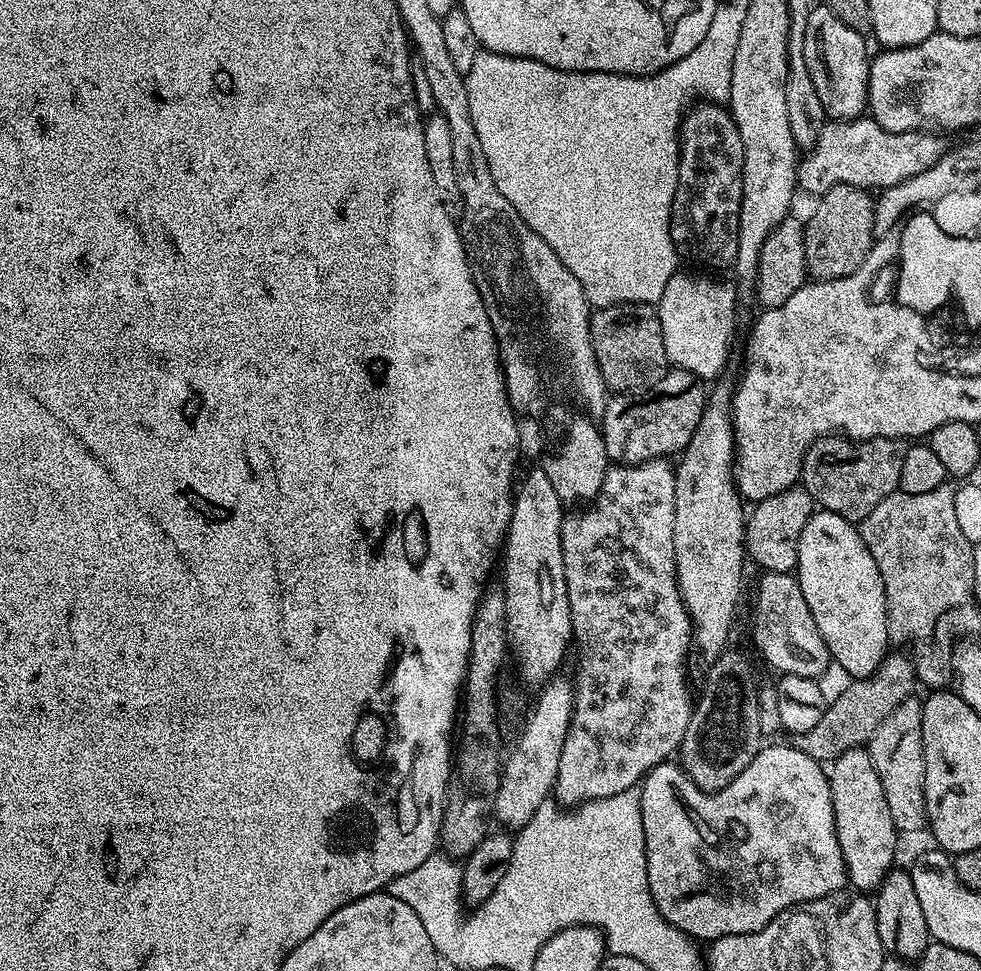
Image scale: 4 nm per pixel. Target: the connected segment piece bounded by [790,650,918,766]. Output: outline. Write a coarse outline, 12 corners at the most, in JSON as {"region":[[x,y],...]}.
{"region":[[896,650],[873,676],[791,737],[822,766],[865,747],[890,710],[917,691],[912,657]]}

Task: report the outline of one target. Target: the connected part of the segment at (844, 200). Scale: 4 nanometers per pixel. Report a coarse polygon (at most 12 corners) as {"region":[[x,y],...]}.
{"region":[[839,184],[806,220],[813,281],[854,274],[872,249],[875,203]]}

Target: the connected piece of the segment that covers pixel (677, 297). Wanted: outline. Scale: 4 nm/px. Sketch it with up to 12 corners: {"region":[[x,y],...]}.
{"region":[[678,270],[658,311],[669,365],[727,366],[736,288]]}

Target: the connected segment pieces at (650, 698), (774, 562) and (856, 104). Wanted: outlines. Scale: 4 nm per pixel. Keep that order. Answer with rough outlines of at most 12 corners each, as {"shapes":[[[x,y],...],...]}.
{"shapes":[[[667,459],[565,515],[580,665],[554,796],[684,741],[692,620]],[[802,486],[747,513],[744,550],[764,572],[792,572],[814,501]],[[813,7],[804,57],[824,113],[868,108],[865,33]]]}

